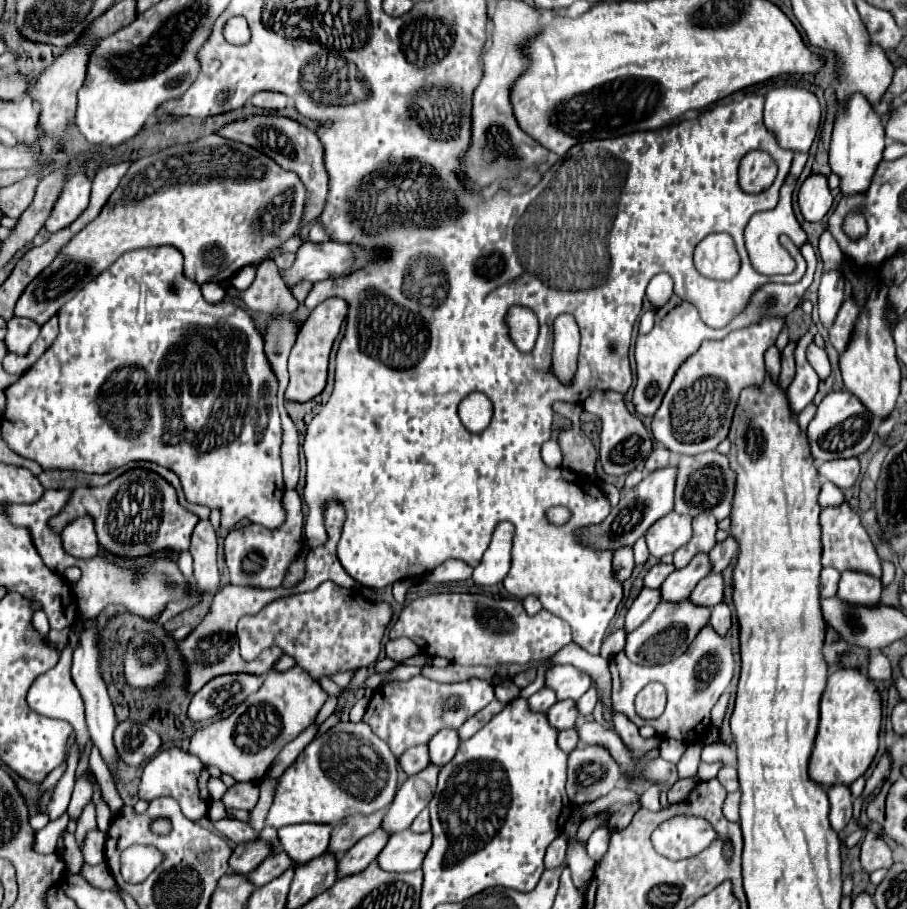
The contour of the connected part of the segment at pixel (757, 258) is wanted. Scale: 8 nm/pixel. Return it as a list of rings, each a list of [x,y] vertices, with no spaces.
[[[795,155],[793,157],[793,165],[791,165],[791,171],[781,187],[781,199],[779,199],[779,205],[773,209],[773,211],[767,211],[767,213],[761,213],[761,215],[753,215],[753,219],[749,221],[749,227],[745,231],[745,243],[747,243],[747,251],[749,251],[749,257],[753,261],[753,267],[759,271],[759,273],[789,273],[793,271],[795,263],[791,259],[791,255],[781,247],[779,242],[779,235],[785,233],[791,237],[791,241],[801,247],[807,243],[807,235],[805,231],[801,229],[799,221],[795,219],[795,213],[793,213],[793,207],[791,207],[791,195],[793,195],[793,189],[795,189],[795,183],[805,167],[805,161],[807,161],[807,155]]]

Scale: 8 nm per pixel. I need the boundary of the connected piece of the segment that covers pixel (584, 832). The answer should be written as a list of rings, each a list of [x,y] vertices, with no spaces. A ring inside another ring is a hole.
[[[599,815],[599,817],[589,817],[589,819],[585,819],[585,821],[581,823],[581,827],[579,827],[579,837],[577,837],[577,839],[587,841],[589,835],[591,835],[597,827],[607,825],[607,817],[609,817],[609,815]]]

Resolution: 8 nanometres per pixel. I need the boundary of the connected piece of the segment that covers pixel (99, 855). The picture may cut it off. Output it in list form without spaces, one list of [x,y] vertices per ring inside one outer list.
[[[99,829],[97,831],[89,831],[87,833],[87,839],[83,841],[81,845],[81,851],[83,851],[83,857],[85,857],[85,863],[87,865],[99,865],[105,861],[105,833],[101,833]]]

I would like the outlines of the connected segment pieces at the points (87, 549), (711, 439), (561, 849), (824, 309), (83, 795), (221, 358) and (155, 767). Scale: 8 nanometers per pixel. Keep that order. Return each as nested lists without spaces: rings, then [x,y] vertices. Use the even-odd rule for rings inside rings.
[[[89,515],[77,517],[73,523],[69,523],[63,533],[63,547],[73,555],[73,557],[93,557],[99,551],[99,541],[95,533],[95,523]]]
[[[769,315],[769,317],[763,317],[761,321],[757,321],[749,327],[743,327],[743,329],[729,333],[727,337],[723,337],[719,341],[713,341],[713,339],[703,341],[699,351],[693,353],[677,369],[677,373],[675,373],[675,377],[673,377],[673,381],[671,381],[667,393],[665,393],[661,407],[653,415],[651,431],[653,431],[655,441],[665,445],[673,453],[697,455],[697,453],[705,453],[705,451],[715,449],[723,439],[727,439],[729,427],[731,427],[731,421],[733,421],[733,413],[735,413],[735,407],[737,407],[737,401],[739,401],[739,393],[745,387],[751,387],[751,385],[755,387],[755,385],[761,385],[765,381],[763,353],[771,345],[775,345],[775,339],[781,333],[783,325],[785,325],[785,317],[771,317]]]
[[[561,833],[545,853],[545,869],[557,869],[565,863],[565,833]]]
[[[823,273],[821,285],[819,285],[819,321],[825,331],[831,329],[841,303],[843,303],[843,277],[841,273]]]
[[[81,775],[79,779],[77,779],[77,783],[75,783],[75,789],[73,789],[73,795],[71,795],[71,803],[69,803],[69,817],[73,817],[73,819],[79,819],[79,815],[81,815],[81,811],[83,811],[83,807],[89,803],[89,799],[91,799],[91,787],[89,787],[89,781]]]
[[[145,247],[133,249],[121,255],[117,263],[97,275],[87,283],[69,303],[61,307],[59,317],[59,337],[45,355],[13,385],[5,389],[7,409],[1,419],[3,437],[13,451],[23,457],[37,461],[43,469],[75,469],[85,473],[107,473],[113,467],[121,467],[129,461],[155,461],[171,471],[175,471],[183,483],[185,497],[193,503],[207,505],[211,509],[221,509],[221,523],[225,529],[231,529],[239,521],[259,523],[269,529],[277,529],[285,523],[283,507],[283,471],[281,471],[281,441],[283,429],[277,411],[277,375],[269,365],[265,355],[265,339],[257,323],[245,313],[239,305],[231,301],[209,303],[199,291],[199,285],[185,277],[183,255],[175,247]]]
[[[171,747],[167,751],[157,753],[143,769],[141,775],[141,785],[139,785],[139,797],[141,799],[157,799],[159,795],[169,795],[173,799],[177,799],[177,803],[181,805],[181,811],[191,819],[197,821],[199,817],[207,815],[207,807],[209,807],[209,791],[207,791],[207,779],[209,773],[205,771],[203,763],[187,753],[181,747]]]

